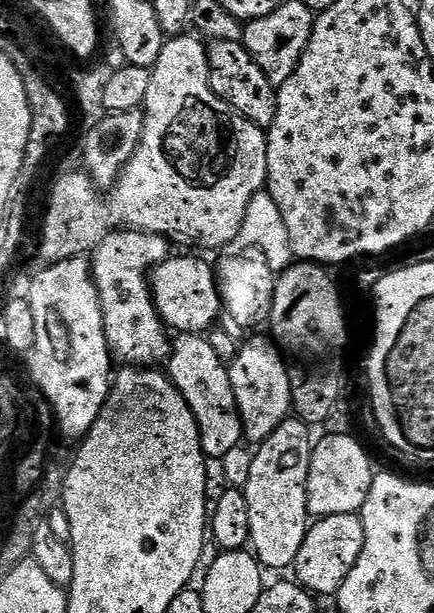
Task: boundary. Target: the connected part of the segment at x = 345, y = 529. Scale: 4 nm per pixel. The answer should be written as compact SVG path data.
M332 514L315 519L306 532L300 554L296 554L293 579L315 597L333 597L340 590L344 578L348 578L352 566L356 566L360 550L364 550L364 522L361 515Z

